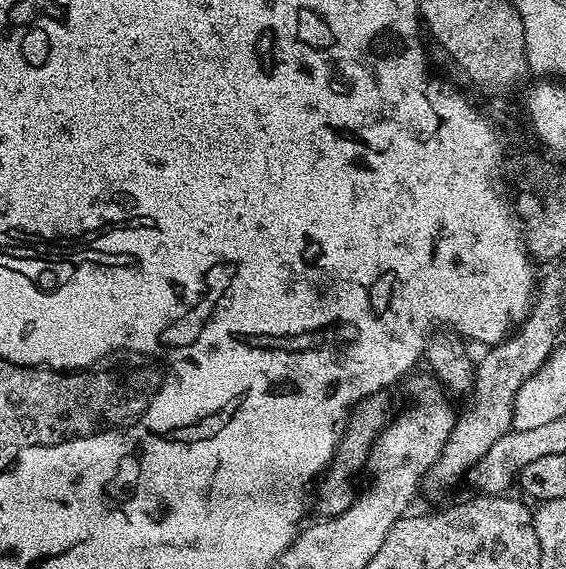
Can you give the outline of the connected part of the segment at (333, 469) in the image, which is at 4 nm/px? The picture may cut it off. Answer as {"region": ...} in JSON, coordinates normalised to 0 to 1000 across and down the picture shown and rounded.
{"region":[[[652,696],[645,703],[633,703],[624,712],[624,722],[617,726],[617,736],[610,740],[610,757],[602,763],[602,773],[595,779],[595,794],[588,800],[588,810],[571,831],[567,852],[560,858],[560,907],[567,910],[580,910],[583,907],[597,907],[613,896],[624,886],[627,873],[634,865],[634,851],[631,858],[631,835],[640,835],[641,824],[652,814],[652,793],[661,777],[666,775],[666,764],[680,752],[680,747],[691,735],[691,722],[684,712],[673,705],[666,696]]]}

